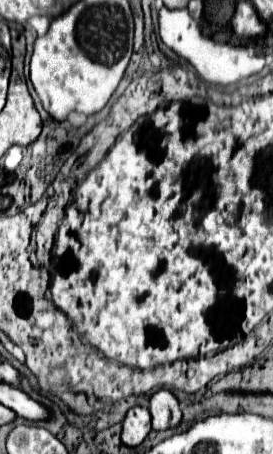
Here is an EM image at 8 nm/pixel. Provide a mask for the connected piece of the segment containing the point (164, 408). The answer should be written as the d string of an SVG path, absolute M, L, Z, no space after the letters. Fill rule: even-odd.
M160 389L150 397L150 413L152 413L152 429L156 431L176 427L182 421L180 403L168 389Z

